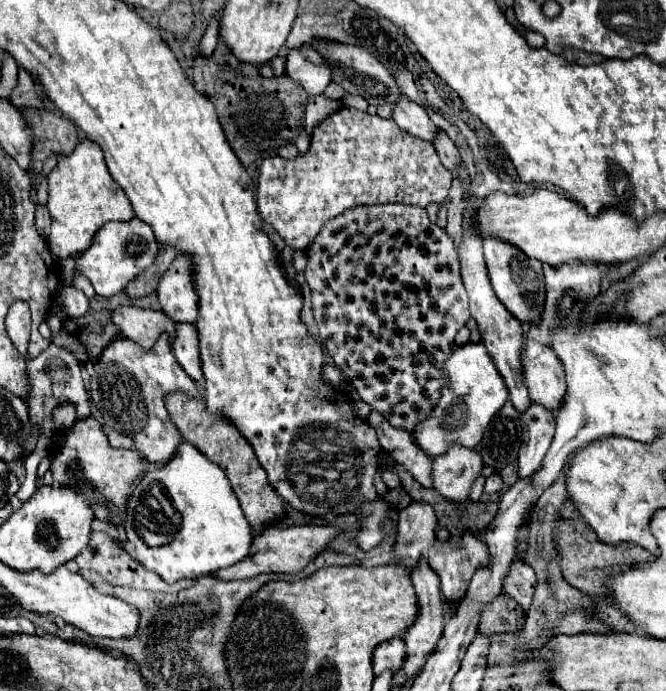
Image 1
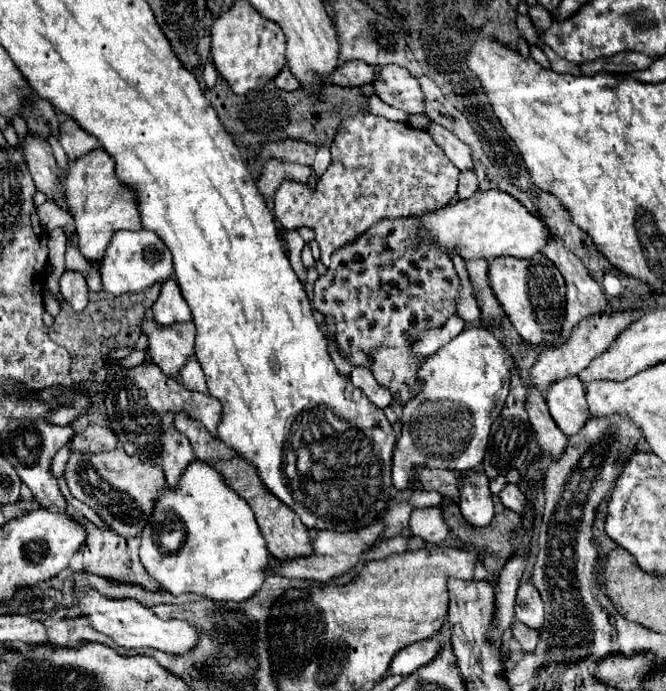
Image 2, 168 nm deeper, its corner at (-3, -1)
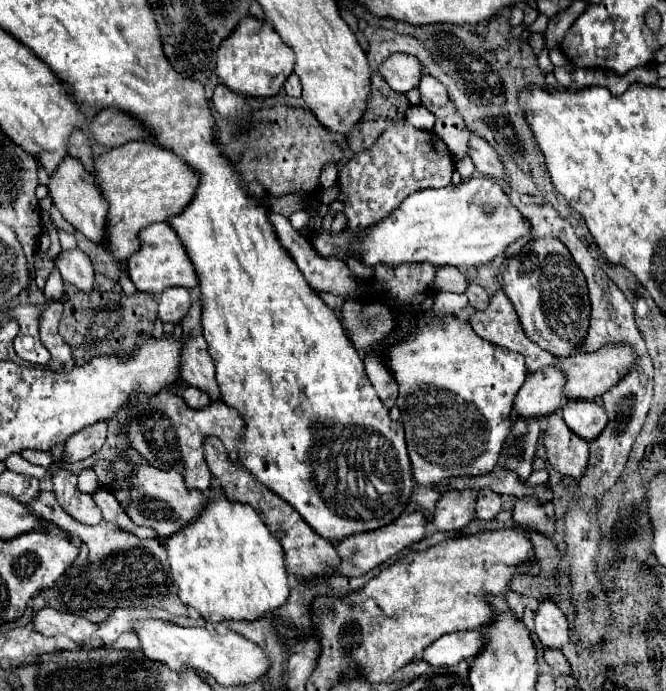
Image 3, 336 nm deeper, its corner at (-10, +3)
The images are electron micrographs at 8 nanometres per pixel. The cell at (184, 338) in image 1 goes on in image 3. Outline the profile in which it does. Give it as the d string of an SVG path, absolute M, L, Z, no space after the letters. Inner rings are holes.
M182 386L178 394L184 396L184 402L190 408L206 408L210 404L210 396L204 390L198 390L194 386Z

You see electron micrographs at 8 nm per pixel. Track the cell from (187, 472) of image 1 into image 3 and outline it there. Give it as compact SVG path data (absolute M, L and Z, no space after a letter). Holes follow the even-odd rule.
M222 492L218 496L208 496L210 504L208 508L204 508L200 518L186 526L182 532L170 536L164 544L168 550L174 582L178 586L178 592L182 592L182 602L194 608L196 614L212 624L220 624L222 620L254 622L266 614L272 614L274 610L284 606L290 596L288 574L278 540L268 532L264 520L256 510L252 510L252 506L228 502Z

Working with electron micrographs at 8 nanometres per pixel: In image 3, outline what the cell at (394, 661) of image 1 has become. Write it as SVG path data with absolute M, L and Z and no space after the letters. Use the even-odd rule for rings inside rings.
M470 630L470 632L450 632L436 640L436 644L430 644L422 652L422 660L426 660L430 666L454 666L462 660L474 660L486 640L482 632Z

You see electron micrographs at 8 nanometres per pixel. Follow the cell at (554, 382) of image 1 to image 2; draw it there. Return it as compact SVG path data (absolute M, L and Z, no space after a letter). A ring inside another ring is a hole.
M577 376L557 380L547 388L545 402L555 424L565 436L575 434L587 420L589 410L585 402L585 386Z

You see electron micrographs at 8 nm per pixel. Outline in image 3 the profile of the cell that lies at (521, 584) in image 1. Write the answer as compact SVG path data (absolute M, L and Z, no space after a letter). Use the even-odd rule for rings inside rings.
M542 602L536 610L536 634L544 648L562 650L570 642L570 626L556 602Z

